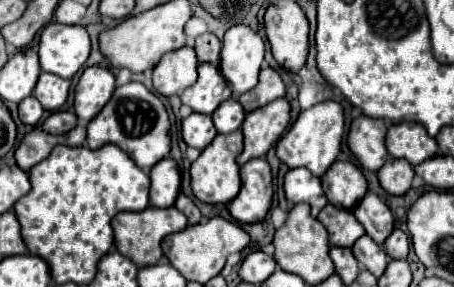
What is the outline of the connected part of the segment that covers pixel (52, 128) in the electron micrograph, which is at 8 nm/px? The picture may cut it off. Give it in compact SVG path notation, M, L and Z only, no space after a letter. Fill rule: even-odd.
M57 111L53 115L49 115L45 121L43 121L43 131L47 133L53 133L53 135L63 135L67 131L71 131L73 127L77 125L77 115L75 113L69 113L69 111Z

